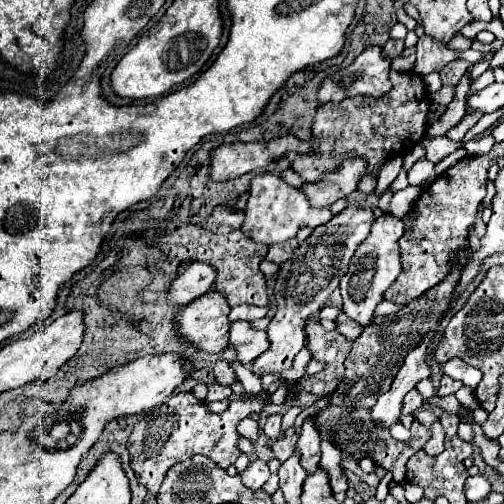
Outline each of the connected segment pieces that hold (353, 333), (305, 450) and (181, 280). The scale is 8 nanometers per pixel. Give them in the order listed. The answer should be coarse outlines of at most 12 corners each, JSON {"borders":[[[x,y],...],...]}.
{"borders":[[[341,313],[335,323],[349,341],[355,341],[361,325]],[[309,415],[301,427],[297,449],[305,471],[319,463],[319,427]],[[189,263],[171,283],[167,301],[185,307],[211,291],[215,269]]]}

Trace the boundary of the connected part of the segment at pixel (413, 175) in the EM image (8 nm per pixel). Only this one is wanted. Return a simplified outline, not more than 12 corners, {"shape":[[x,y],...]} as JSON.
{"shape":[[421,157],[409,171],[409,183],[432,183],[434,163]]}

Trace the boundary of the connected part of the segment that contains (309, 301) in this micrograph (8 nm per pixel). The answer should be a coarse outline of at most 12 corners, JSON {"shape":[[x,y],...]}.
{"shape":[[349,205],[281,265],[263,379],[293,365],[339,287],[373,207]]}

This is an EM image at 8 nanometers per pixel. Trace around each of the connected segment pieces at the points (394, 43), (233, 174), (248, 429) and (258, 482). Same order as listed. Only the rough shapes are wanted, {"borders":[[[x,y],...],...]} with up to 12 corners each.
{"borders":[[[389,39],[381,55],[385,59],[401,55],[403,41]],[[295,135],[223,143],[211,151],[211,179],[231,181],[289,151],[313,147]],[[243,419],[237,433],[255,441],[259,435],[257,421]],[[261,459],[249,463],[239,473],[243,485],[261,489],[269,479],[267,463]]]}

